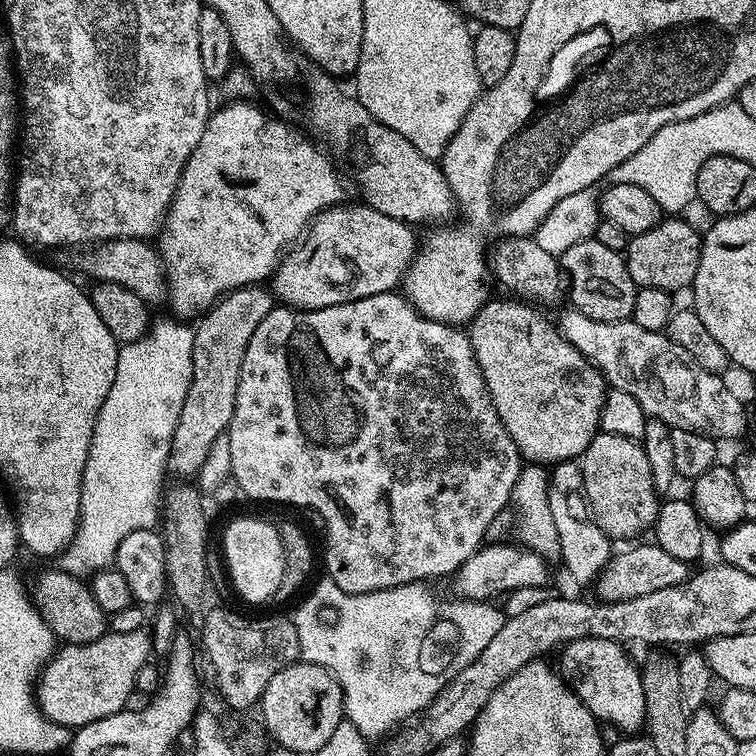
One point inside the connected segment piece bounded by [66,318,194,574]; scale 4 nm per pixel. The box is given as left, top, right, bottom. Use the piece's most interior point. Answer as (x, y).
(125, 469)

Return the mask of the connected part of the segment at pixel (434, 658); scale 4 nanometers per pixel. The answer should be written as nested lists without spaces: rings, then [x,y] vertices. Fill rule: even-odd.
[[[327,578],[321,580],[321,584],[297,606],[296,613],[294,613],[296,629],[298,630],[298,642],[300,643],[300,654],[307,663],[322,666],[339,682],[340,689],[344,695],[344,715],[366,738],[384,736],[395,724],[402,723],[407,716],[414,715],[413,717],[415,717],[417,713],[427,708],[434,697],[453,678],[458,674],[462,674],[462,670],[466,670],[466,666],[470,666],[470,662],[474,662],[474,658],[478,658],[478,654],[482,654],[482,650],[486,650],[486,645],[490,643],[490,638],[494,638],[494,634],[498,634],[498,630],[502,630],[506,619],[505,613],[502,614],[495,608],[497,606],[495,603],[467,598],[451,600],[448,596],[435,596],[428,589],[429,585],[424,582],[403,584],[397,588],[387,588],[386,590],[367,592],[366,594],[350,594],[340,589],[332,580]]]

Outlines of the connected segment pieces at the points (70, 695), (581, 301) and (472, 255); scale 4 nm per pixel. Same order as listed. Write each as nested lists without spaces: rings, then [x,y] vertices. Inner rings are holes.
[[[144,628],[130,630],[130,634],[109,630],[94,642],[64,644],[43,665],[34,688],[43,719],[53,720],[55,724],[75,730],[90,722],[98,722],[98,718],[123,712],[126,698],[130,698],[130,694],[136,691],[138,670],[149,663],[151,656],[148,655],[153,655],[153,652],[151,635]]]
[[[595,238],[583,240],[558,257],[563,275],[566,277],[566,292],[572,295],[571,307],[598,322],[627,320],[634,310],[637,286],[630,278],[628,261],[610,246],[602,246]]]
[[[440,232],[428,246],[424,247],[417,253],[414,261],[414,276],[416,272],[416,281],[412,284],[412,293],[410,293],[410,299],[412,305],[414,305],[419,312],[424,316],[430,317],[432,320],[443,320],[453,326],[464,326],[471,321],[472,317],[476,315],[476,311],[486,302],[486,295],[484,296],[484,268],[486,272],[486,250],[484,254],[484,244],[475,236],[472,232]]]

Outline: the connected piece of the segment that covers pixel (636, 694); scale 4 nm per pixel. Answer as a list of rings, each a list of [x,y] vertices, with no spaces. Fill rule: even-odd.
[[[587,636],[581,640],[569,640],[559,653],[559,671],[570,685],[576,697],[605,725],[621,728],[621,733],[636,734],[645,727],[646,698],[641,669],[627,656],[625,645],[615,640],[599,640]]]

